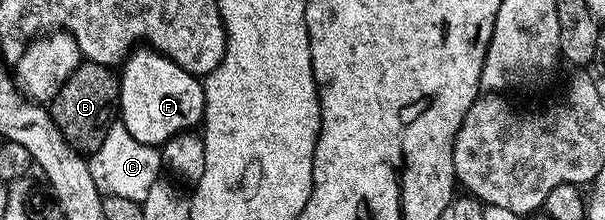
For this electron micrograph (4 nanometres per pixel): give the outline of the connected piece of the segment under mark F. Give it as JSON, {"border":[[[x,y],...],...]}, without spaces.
{"border":[[[134,48],[120,66],[119,76],[119,121],[141,143],[161,147],[180,133],[196,130],[204,122],[205,87],[202,78],[188,73],[179,67],[179,63],[163,56],[156,49]]]}

